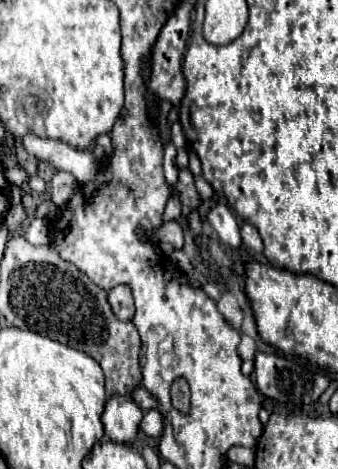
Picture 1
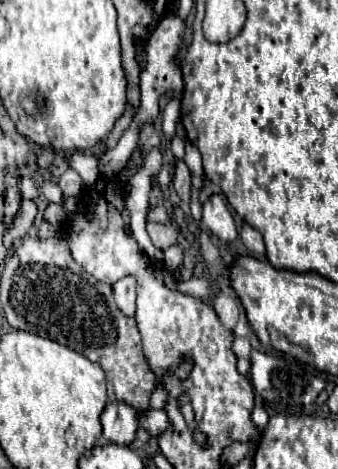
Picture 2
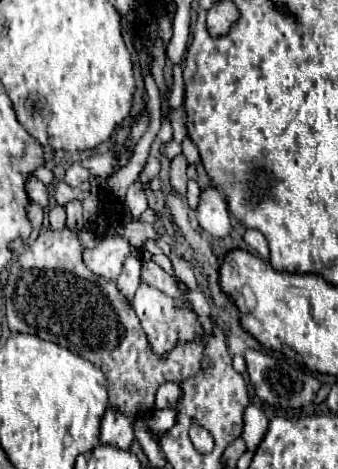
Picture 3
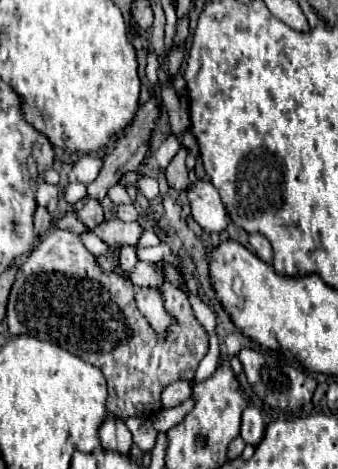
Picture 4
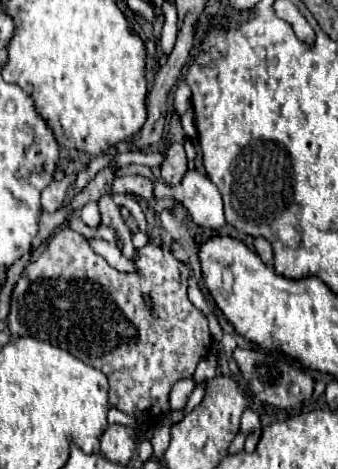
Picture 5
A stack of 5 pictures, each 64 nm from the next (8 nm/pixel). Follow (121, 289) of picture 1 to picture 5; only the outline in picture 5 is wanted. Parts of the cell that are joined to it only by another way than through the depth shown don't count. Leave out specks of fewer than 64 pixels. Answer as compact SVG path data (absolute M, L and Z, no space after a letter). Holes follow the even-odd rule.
M106 194L98 200L98 208L100 208L100 216L102 216L102 224L104 226L110 226L116 230L116 236L118 236L118 248L120 252L132 260L134 256L134 246L132 246L132 240L130 240L130 228L128 224L124 222L124 218L120 216L120 208L114 204L112 196Z

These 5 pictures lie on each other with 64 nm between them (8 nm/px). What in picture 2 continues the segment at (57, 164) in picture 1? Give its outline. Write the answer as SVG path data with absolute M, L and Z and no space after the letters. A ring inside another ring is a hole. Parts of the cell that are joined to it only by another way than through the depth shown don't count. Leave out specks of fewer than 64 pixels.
M74 152L70 156L70 168L74 168L86 184L94 184L98 180L98 166L96 166L96 156Z

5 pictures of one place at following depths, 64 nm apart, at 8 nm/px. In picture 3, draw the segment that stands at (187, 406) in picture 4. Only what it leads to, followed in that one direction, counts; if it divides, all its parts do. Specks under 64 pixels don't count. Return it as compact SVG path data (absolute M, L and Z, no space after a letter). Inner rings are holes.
M166 408L166 410L154 410L148 418L146 418L150 430L154 434L164 434L166 430L170 430L176 424L176 410L174 408Z

